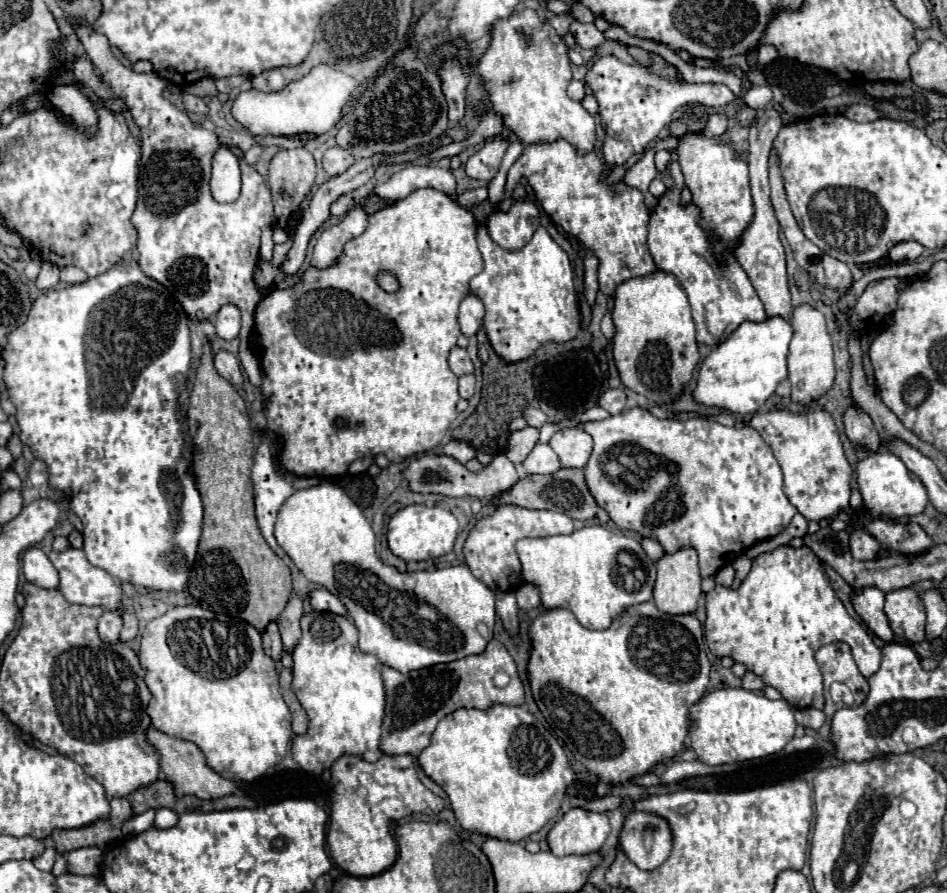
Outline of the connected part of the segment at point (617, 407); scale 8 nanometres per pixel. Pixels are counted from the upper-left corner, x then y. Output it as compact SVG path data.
M606 389L606 393L600 397L600 405L610 415L618 415L626 407L626 393L622 389Z

